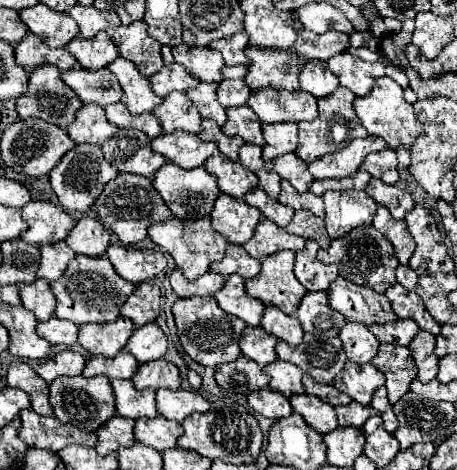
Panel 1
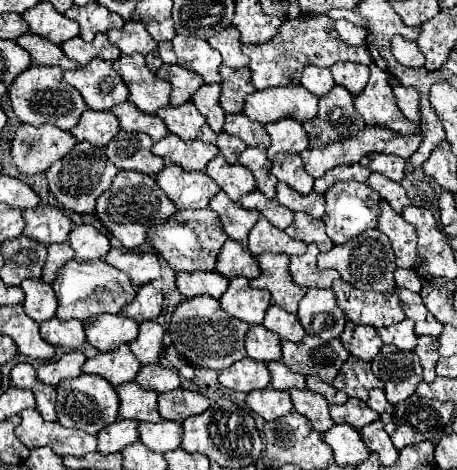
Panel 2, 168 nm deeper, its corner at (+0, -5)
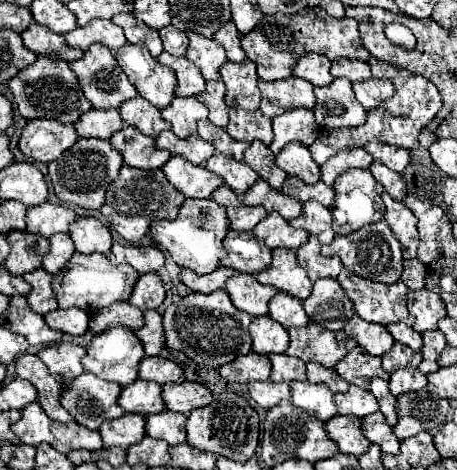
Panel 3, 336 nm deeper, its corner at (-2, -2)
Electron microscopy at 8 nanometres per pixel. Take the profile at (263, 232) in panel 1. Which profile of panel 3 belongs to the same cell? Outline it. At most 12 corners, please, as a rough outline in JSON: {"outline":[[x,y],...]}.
{"outline":[[267,214],[255,228],[255,238],[271,250],[297,250],[309,238],[291,228],[279,214]]}

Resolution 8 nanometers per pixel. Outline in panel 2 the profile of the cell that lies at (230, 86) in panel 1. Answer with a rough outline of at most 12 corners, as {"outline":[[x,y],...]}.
{"outline":[[221,67],[221,107],[241,113],[255,91],[251,71]]}

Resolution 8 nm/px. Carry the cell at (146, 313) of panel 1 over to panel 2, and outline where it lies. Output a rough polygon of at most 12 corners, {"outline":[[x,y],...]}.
{"outline":[[151,283],[141,285],[135,299],[123,307],[141,323],[157,319],[163,293]]}

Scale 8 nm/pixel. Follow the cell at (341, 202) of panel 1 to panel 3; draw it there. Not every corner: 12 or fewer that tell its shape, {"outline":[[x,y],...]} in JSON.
{"outline":[[369,170],[335,180],[331,224],[339,236],[385,216]]}

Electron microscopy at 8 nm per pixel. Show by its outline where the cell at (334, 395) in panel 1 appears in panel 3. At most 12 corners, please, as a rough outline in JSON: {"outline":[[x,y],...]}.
{"outline":[[307,364],[311,384],[327,384],[335,394],[349,384],[335,370]]}

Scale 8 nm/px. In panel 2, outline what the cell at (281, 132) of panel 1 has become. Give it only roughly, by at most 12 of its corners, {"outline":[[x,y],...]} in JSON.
{"outline":[[295,119],[265,125],[271,135],[267,157],[301,153],[309,145]]}

